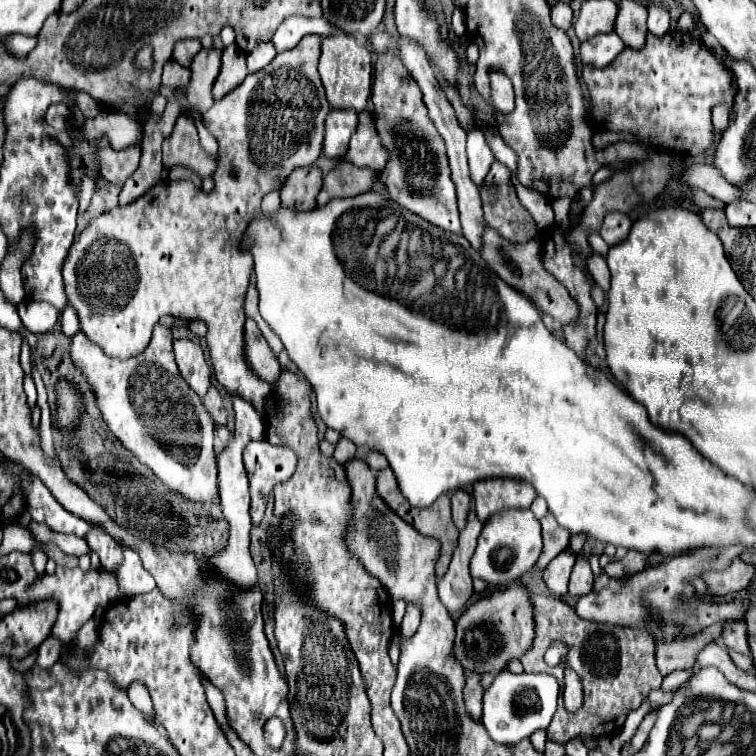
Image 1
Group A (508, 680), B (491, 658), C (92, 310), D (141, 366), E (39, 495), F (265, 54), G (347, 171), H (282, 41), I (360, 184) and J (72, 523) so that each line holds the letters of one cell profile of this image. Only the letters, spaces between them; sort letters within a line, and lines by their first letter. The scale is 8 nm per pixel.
A
B
C
D
E J
F
G I
H

